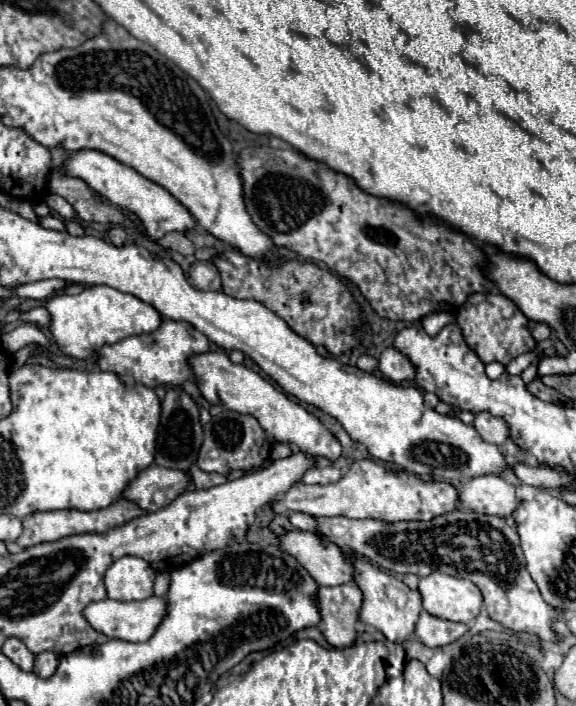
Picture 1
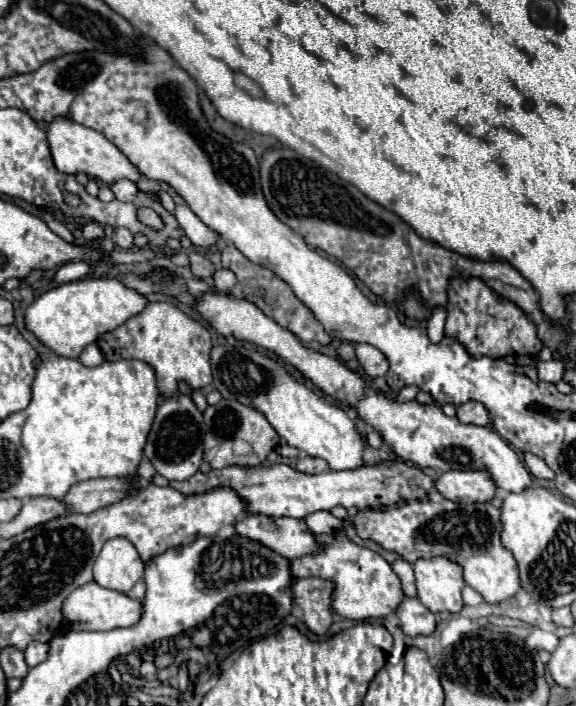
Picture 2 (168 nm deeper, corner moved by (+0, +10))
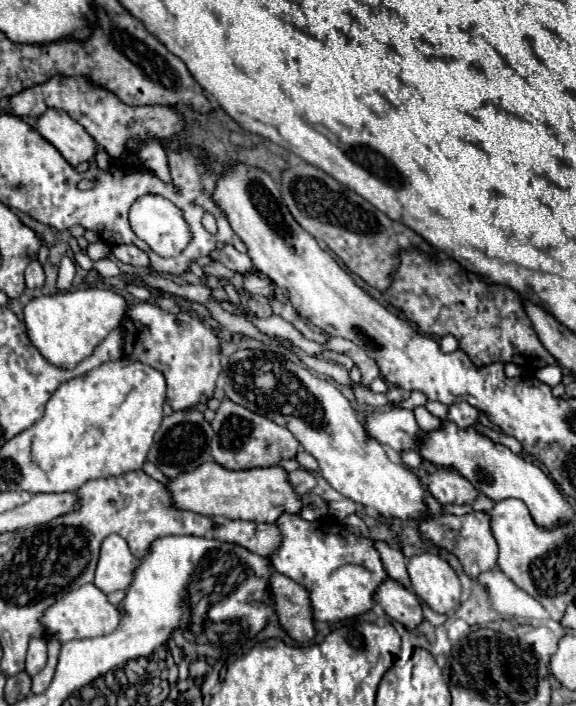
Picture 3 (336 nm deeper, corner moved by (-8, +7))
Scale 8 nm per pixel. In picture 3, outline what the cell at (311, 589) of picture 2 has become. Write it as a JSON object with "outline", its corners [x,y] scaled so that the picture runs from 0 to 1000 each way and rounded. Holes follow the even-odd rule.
{"outline":[[[486,812],[472,814],[469,840],[486,888],[497,891],[500,899],[521,911],[545,905],[549,888],[538,840],[524,829]]]}

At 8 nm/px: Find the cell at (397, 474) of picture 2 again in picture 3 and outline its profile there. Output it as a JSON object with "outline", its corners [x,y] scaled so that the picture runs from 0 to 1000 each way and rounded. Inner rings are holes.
{"outline":[[[365,653],[347,659],[333,670],[316,670],[313,676],[299,678],[292,693],[309,721],[337,724],[372,735],[427,735],[427,738],[479,744],[493,727],[521,729],[528,718],[524,704],[500,681],[497,664],[490,664],[486,659],[399,667]]]}

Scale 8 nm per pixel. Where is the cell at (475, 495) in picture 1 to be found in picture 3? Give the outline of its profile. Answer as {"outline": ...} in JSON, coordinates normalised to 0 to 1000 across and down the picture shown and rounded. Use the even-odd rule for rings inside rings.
{"outline":[[[760,664],[747,673],[743,695],[764,710],[764,712],[788,712],[788,715],[819,715],[833,695],[799,670],[785,664]]]}

